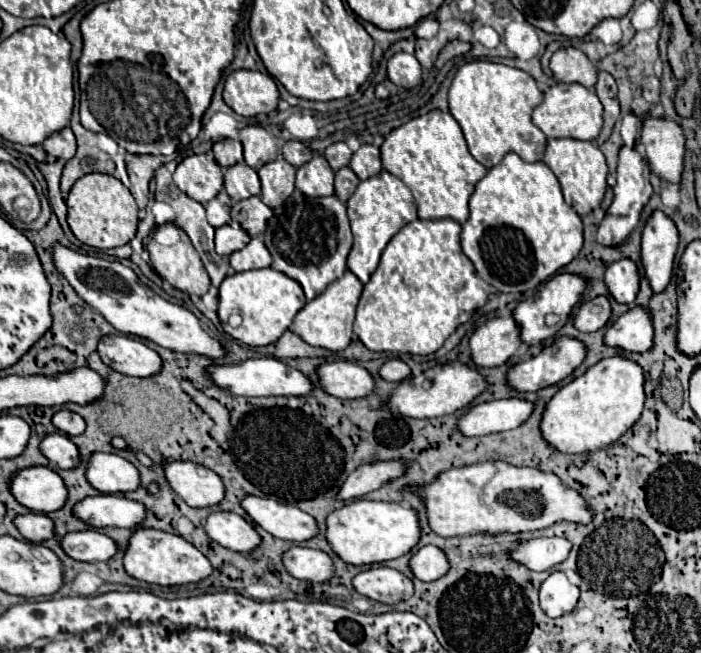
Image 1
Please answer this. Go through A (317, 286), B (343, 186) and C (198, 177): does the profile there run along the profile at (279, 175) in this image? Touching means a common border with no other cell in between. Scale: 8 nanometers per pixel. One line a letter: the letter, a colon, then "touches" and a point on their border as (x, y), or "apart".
A: touches (287, 198)
B: apart
C: apart

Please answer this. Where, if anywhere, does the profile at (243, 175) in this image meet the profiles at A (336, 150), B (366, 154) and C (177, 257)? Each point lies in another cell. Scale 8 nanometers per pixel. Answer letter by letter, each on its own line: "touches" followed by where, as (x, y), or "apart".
A: apart
B: apart
C: apart

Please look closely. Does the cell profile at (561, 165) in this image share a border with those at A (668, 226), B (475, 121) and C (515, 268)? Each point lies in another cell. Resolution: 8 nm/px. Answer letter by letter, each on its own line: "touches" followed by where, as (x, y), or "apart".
A: apart
B: touches (544, 149)
C: touches (561, 189)

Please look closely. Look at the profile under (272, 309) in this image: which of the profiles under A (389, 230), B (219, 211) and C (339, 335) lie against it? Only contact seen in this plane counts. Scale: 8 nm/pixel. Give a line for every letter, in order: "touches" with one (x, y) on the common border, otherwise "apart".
A: apart
B: apart
C: touches (295, 315)

